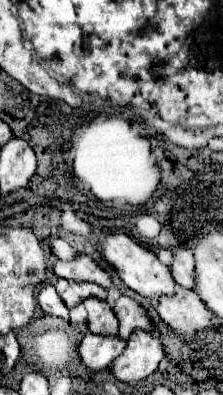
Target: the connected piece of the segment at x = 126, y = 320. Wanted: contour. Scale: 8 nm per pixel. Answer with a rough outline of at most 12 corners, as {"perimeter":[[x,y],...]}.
{"perimeter":[[128,296],[112,310],[120,322],[118,336],[128,340],[134,330],[152,332],[148,312]]}

